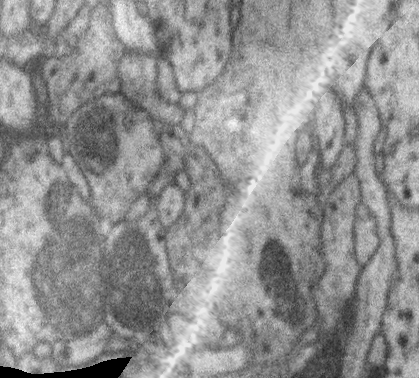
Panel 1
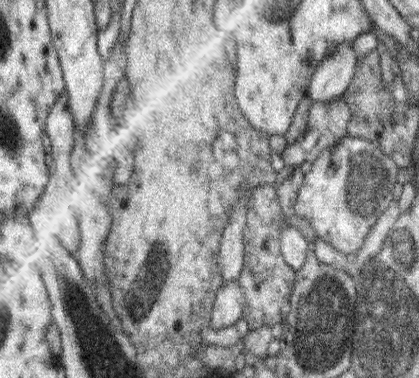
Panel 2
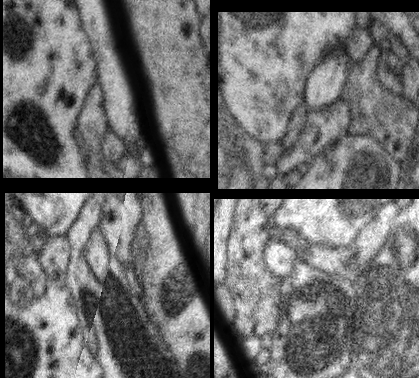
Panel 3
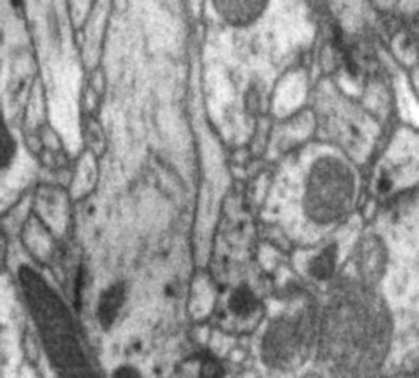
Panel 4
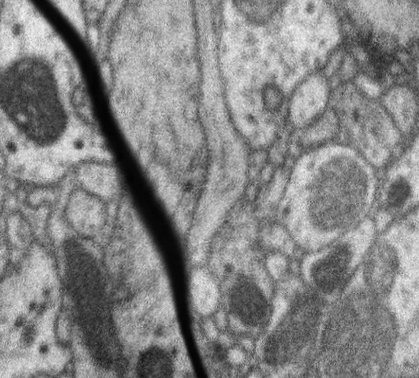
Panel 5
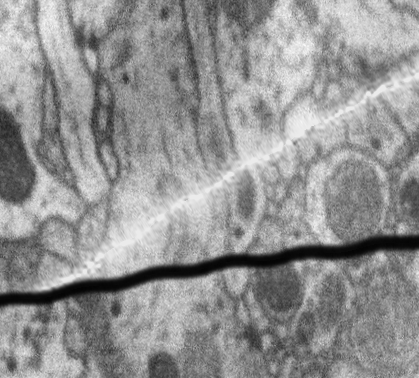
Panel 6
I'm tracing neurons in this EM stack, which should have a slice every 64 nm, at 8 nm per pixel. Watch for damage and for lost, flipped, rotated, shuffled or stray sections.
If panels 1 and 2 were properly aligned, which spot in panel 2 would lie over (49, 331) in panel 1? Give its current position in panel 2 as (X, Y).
(408, 377)

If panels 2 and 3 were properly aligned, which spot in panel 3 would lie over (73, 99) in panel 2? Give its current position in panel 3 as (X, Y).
(110, 93)

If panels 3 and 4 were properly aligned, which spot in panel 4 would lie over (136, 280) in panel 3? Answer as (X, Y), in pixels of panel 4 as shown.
(72, 293)

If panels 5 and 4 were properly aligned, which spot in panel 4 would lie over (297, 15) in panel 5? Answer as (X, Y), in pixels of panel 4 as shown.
(273, 15)

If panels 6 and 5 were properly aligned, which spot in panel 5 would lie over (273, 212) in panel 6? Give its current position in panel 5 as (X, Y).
(249, 199)

